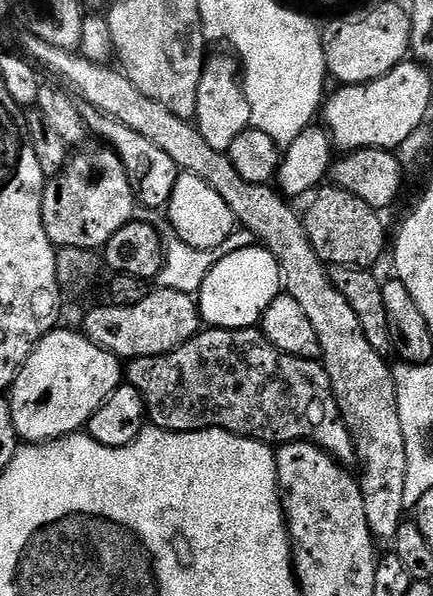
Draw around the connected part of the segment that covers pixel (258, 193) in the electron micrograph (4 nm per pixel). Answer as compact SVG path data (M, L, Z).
M28 38L26 42L26 54L36 64L44 63L53 74L60 75L68 84L63 83L82 102L101 109L101 113L121 121L121 125L129 125L129 129L134 129L136 133L141 133L141 137L153 141L153 145L165 149L165 153L177 161L180 172L195 174L215 189L229 205L236 224L244 227L242 230L248 236L256 235L262 247L276 258L280 266L282 290L301 304L301 310L309 316L313 330L317 332L317 341L323 350L321 362L329 373L341 417L353 437L357 467L363 470L359 488L363 490L369 529L376 540L394 540L399 524L405 519L403 502L407 458L401 417L397 417L391 367L386 363L388 360L369 345L349 301L334 287L328 268L317 257L305 233L300 212L295 212L287 204L290 202L274 186L245 181L237 174L237 169L233 169L233 161L229 161L227 152L218 152L208 145L194 122L169 113L165 105L157 105L157 101L145 97L145 93L138 91L122 70L94 63L81 54L54 47L40 39Z

